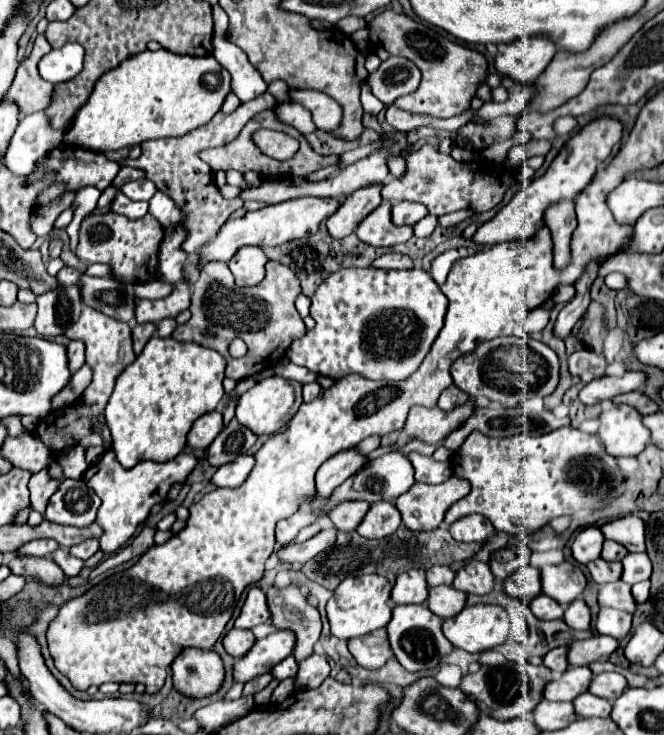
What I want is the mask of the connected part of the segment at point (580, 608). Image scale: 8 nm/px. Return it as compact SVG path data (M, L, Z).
M583 598L573 600L573 602L565 608L563 620L565 620L565 624L571 626L573 630L587 630L587 628L589 628L591 614L589 614L589 608L587 608L587 604L583 602Z

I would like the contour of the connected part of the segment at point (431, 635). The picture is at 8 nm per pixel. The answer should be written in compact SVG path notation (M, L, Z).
M401 604L393 608L393 616L387 624L387 636L391 650L395 658L403 664L405 670L417 672L417 670L429 670L439 664L439 660L451 652L451 642L443 638L441 632L441 618L431 614L431 610L425 604Z

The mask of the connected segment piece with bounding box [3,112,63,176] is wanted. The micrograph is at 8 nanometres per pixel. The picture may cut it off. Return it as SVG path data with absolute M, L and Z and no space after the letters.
M43 112L29 114L19 122L3 164L11 174L27 176L39 158L47 156L61 144L61 136L63 130L51 130Z

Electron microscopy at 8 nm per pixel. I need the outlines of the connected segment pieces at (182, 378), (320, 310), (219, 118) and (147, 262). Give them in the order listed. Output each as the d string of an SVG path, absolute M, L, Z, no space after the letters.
M151 338L143 352L119 376L105 408L105 420L111 430L113 450L125 468L141 460L167 462L175 458L187 440L193 422L217 408L225 390L225 358L195 342L177 342L175 338Z
M343 268L335 274L331 274L317 290L315 294L311 296L311 316L315 318L315 328L309 330L301 340L295 340L291 342L291 346L287 348L285 356L289 362L297 364L297 366L305 366L309 370L313 370L315 374L321 374L321 376L329 376L333 380L339 380L351 372L357 372L365 378L371 378L371 380L403 380L407 378L409 374L413 374L419 364L423 362L423 358L427 356L427 350L431 348L431 342L435 342L439 330L443 328L443 318L445 318L445 310L447 310L447 298L441 294L441 288L433 282L433 278L423 272L423 270L379 270L379 268Z
M265 92L265 94L261 94L255 100L239 104L237 110L231 112L231 114L217 112L207 124L187 132L187 136L163 138L163 140L147 140L141 146L143 154L141 154L139 160L129 160L127 158L123 162L123 164L129 164L129 166L135 166L135 168L143 170L145 176L155 182L157 190L169 194L175 200L175 204L183 212L187 212L187 218L183 222L187 224L189 236L187 236L187 242L183 242L183 250L187 250L189 254L199 250L207 242L207 238L215 238L215 234L219 232L223 222L229 218L229 214L243 206L243 202L239 198L227 200L227 198L223 198L219 194L219 190L217 190L217 186L215 186L212 179L212 170L208 164L199 158L199 152L207 150L207 148L213 148L213 146L223 146L223 144L231 142L239 134L239 130L255 114L259 114L263 110L269 110L269 108L275 108L275 106L277 106L277 98L271 96L269 92Z
M95 212L85 216L81 222L77 258L85 262L107 264L115 280L123 280L125 286L131 286L159 278L157 262L161 242L163 242L163 226L151 214L145 214L143 220L127 220L115 212L107 214Z

